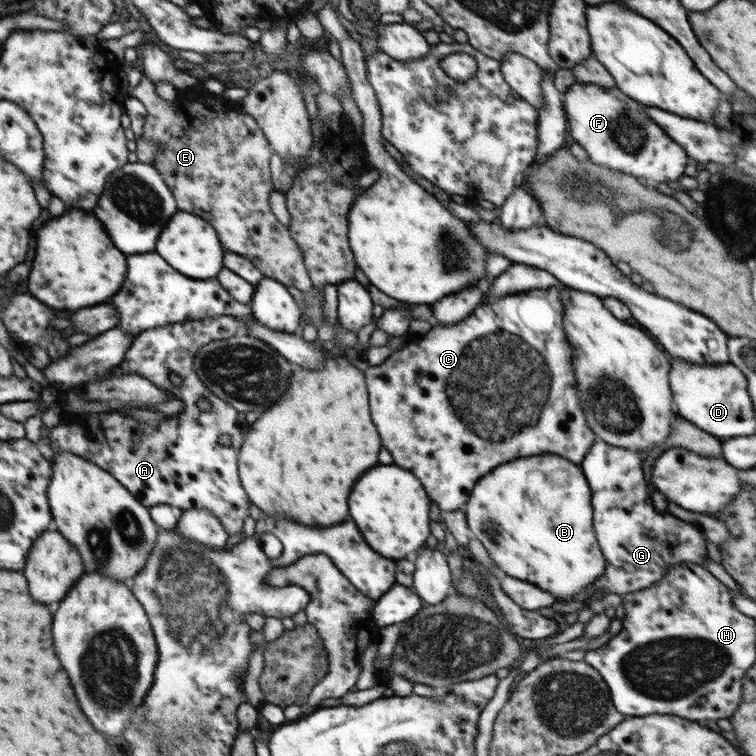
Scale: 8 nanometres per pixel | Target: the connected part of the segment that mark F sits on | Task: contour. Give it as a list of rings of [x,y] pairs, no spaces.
[[[576,81],[562,96],[574,142],[584,147],[593,164],[636,179],[646,178],[653,186],[669,180],[678,181],[684,176],[687,167],[684,148],[650,120],[640,102],[630,100],[618,87],[600,88],[596,84]]]

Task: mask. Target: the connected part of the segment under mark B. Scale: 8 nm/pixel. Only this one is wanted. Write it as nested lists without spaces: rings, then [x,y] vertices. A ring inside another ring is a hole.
[[[542,454],[542,456],[530,456],[530,458],[520,458],[520,460],[512,460],[508,464],[500,464],[496,468],[492,469],[486,476],[483,476],[472,489],[469,494],[468,502],[464,506],[464,512],[466,520],[470,530],[474,532],[477,540],[480,540],[484,545],[484,548],[488,551],[490,558],[494,561],[494,564],[506,572],[507,576],[512,576],[517,580],[528,582],[535,585],[537,588],[544,590],[544,592],[552,594],[559,602],[570,602],[573,599],[577,599],[578,594],[584,593],[592,584],[595,584],[597,580],[601,580],[604,575],[606,566],[606,559],[603,552],[600,551],[600,545],[596,540],[594,534],[594,528],[592,528],[592,502],[590,502],[591,488],[582,474],[582,470],[568,462],[566,458],[558,456],[557,454]]]

